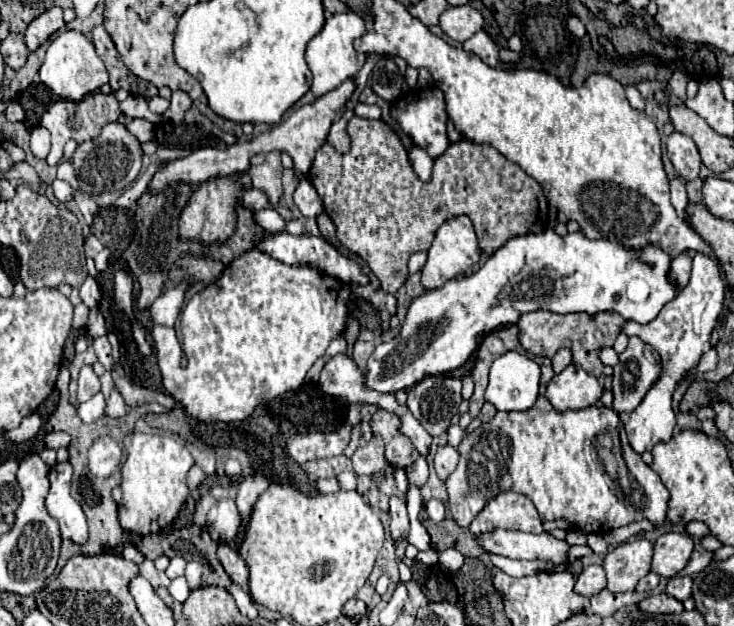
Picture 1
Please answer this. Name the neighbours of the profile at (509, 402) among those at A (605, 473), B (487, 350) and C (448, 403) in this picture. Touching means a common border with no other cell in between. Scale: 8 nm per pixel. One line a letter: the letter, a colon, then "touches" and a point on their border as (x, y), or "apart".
A: touches (519, 410)
B: touches (493, 362)
C: apart

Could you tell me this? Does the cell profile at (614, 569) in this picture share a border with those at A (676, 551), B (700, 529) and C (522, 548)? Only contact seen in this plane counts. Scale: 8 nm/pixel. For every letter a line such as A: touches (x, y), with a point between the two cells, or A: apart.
A: touches (651, 556)
B: apart
C: apart

